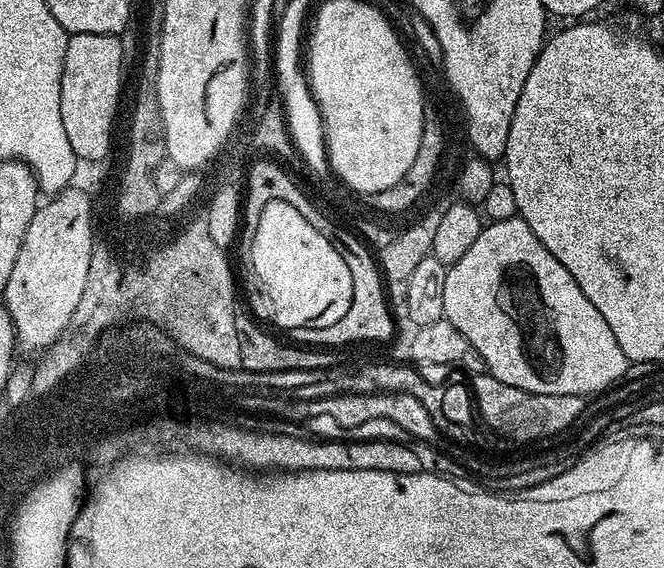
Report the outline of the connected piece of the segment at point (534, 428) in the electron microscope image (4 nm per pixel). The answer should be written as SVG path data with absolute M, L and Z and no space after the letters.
M476 374L470 381L471 397L475 411L484 419L488 428L493 428L500 436L508 440L544 440L547 436L556 436L564 432L584 412L585 397L566 394L534 394L518 390L518 386L506 386L498 378L487 374Z

